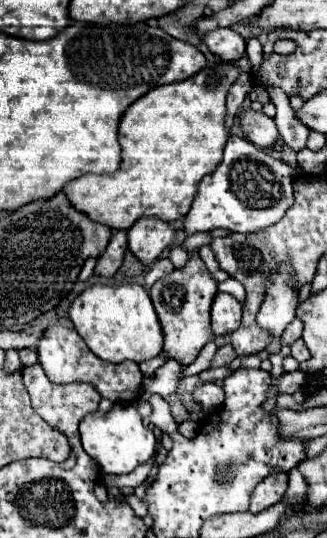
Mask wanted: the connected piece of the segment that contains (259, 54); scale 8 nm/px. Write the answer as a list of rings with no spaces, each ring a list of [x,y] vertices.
[[[257,37],[247,39],[247,57],[249,57],[253,69],[261,63],[261,59],[263,59],[263,49],[261,49],[261,43],[259,43]]]

